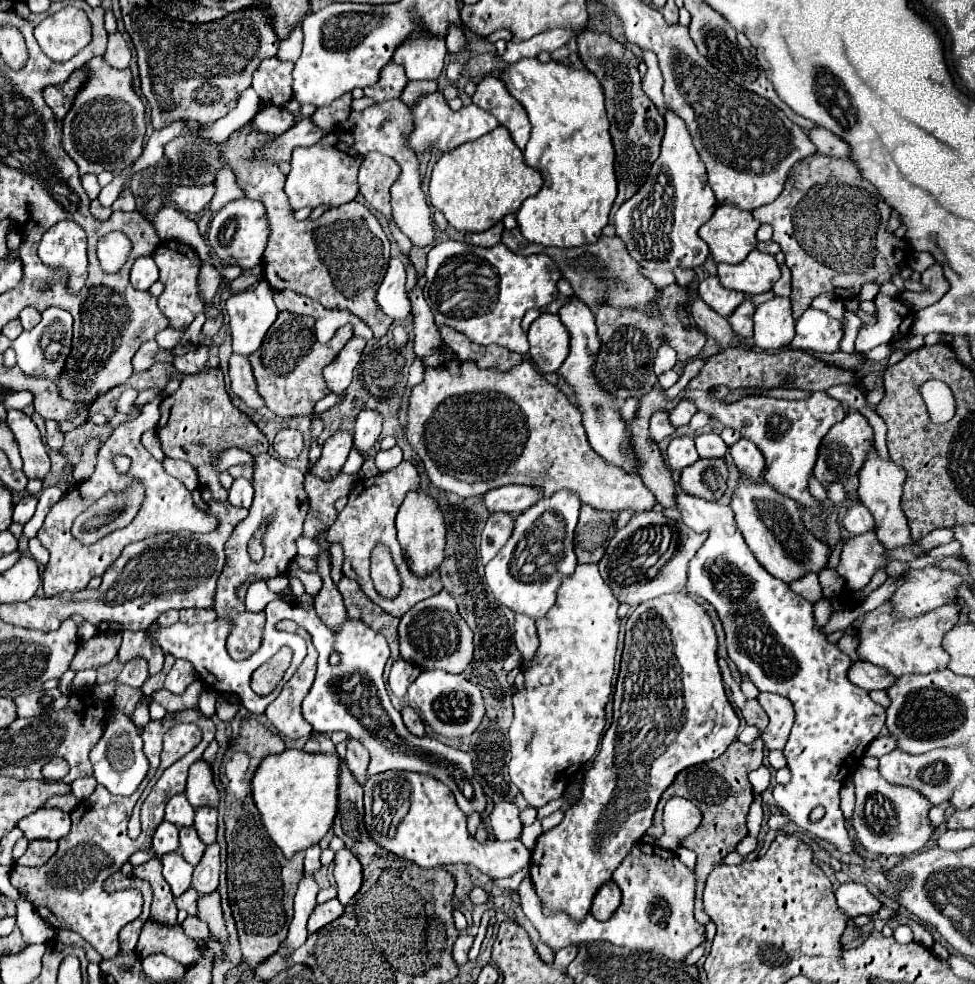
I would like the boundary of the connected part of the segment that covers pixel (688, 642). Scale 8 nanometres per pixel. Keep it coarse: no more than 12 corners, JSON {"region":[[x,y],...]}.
{"region":[[685,593],[635,607],[583,799],[537,839],[575,921],[739,717]]}

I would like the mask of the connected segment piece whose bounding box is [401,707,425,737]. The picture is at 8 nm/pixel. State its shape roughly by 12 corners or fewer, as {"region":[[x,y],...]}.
{"region":[[405,707],[403,723],[413,735],[425,735],[423,723],[413,713],[411,707]]}

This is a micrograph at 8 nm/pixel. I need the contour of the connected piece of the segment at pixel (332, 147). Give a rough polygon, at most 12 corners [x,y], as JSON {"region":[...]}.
{"region":[[333,133],[293,149],[293,209],[339,207],[359,193],[361,155]]}

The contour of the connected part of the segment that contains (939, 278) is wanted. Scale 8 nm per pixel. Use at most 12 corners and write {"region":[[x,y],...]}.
{"region":[[931,265],[921,283],[925,291],[899,295],[913,311],[937,303],[949,289],[941,265]]}

